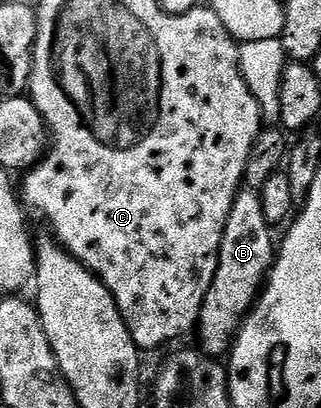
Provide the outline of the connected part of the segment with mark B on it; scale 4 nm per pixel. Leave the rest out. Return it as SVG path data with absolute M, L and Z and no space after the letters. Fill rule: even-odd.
M240 190L235 196L233 210L229 210L229 222L225 222L225 234L221 238L219 247L219 261L217 262L217 274L213 274L213 282L205 294L205 302L201 306L197 333L202 351L212 358L219 358L230 353L231 346L235 342L235 335L239 332L244 316L247 315L265 277L271 271L277 255L277 240L271 237L272 225L267 223L265 210L263 209L263 197L255 190Z

